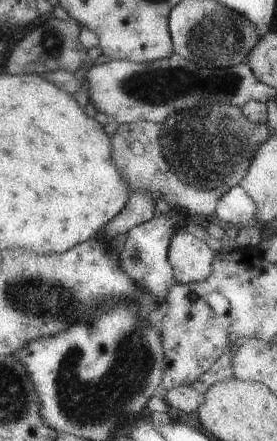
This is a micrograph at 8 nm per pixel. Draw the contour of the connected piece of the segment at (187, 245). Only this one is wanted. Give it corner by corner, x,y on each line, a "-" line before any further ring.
178,230
170,239
167,260
177,283
192,283
208,277
215,254
204,240

